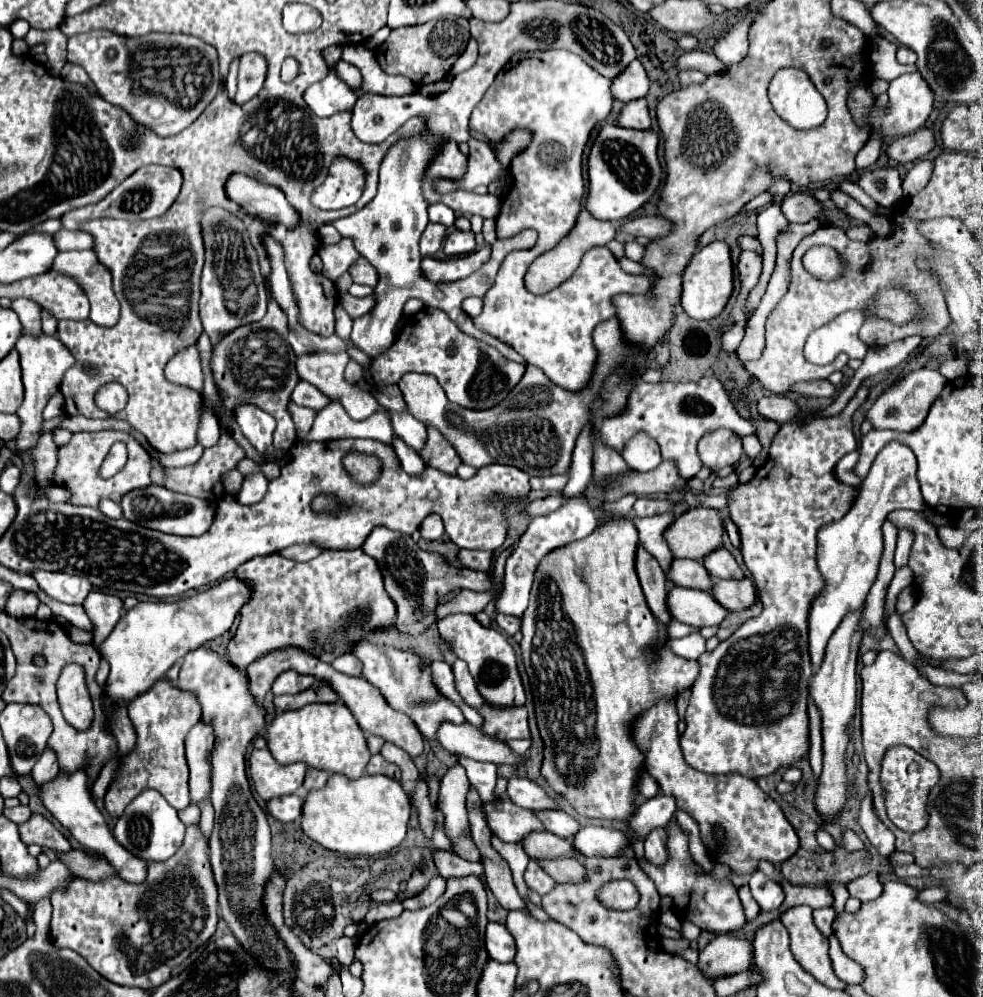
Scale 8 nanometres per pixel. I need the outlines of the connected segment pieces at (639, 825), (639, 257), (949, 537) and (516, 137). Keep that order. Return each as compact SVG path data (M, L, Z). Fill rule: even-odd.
M657 795L651 799L645 799L637 813L633 815L635 819L631 819L629 825L629 837L633 841L633 835L637 835L639 839L643 839L651 829L659 827L659 825L667 825L667 821L675 815L677 805L675 805L675 797L673 795Z
M625 243L625 257L629 257L631 261L643 261L645 253L643 253L643 245L641 243Z
M951 525L939 527L939 539L949 549L959 549L963 545L965 538L965 531L959 529L959 527L952 527Z
M515 129L513 133L509 133L509 135L499 143L499 147L495 147L497 161L499 161L503 167L509 167L511 159L513 159L517 153L521 153L525 147L529 147L531 139L533 139L531 131Z

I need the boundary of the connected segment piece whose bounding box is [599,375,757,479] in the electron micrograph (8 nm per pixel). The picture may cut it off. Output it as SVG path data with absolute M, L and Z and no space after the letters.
M711 375L711 377L701 377L699 381L655 383L655 385L639 379L631 387L625 411L605 417L599 427L599 433L601 433L601 441L607 447L615 449L617 453L621 453L625 443L631 437L635 437L637 433L649 435L659 443L663 459L673 459L679 465L679 473L683 473L683 477L691 479L703 467L699 453L697 453L699 437L703 437L703 433L707 433L711 429L719 429L719 427L731 429L741 435L757 435L757 429L735 411L731 399L727 397L719 379Z

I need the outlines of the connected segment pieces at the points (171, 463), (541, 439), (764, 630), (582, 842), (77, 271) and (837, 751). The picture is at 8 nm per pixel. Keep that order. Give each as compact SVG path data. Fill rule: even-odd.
M195 445L191 449L185 449L185 451L179 451L179 453L173 453L173 455L163 455L159 453L159 459L165 467L187 467L187 465L193 465L201 459L203 455L203 445Z
M617 317L601 321L593 331L593 341L599 351L599 361L589 387L581 393L559 389L541 369L531 365L527 367L519 385L505 397L505 401L485 411L465 409L451 403L435 375L407 373L399 381L399 389L405 397L409 413L421 423L435 425L455 445L459 457L463 457L463 463L473 467L503 463L513 465L529 475L563 473L563 469L569 469L571 465L571 449L575 447L575 437L579 435L579 429L593 417L597 409L595 405L601 403L603 381L613 373L615 365L623 361L625 369L631 369L631 375L643 375L653 361L651 351L633 347L625 341Z
M861 387L855 397L847 403L847 407L839 413L839 415L817 415L815 411L801 411L791 423L785 423L779 427L775 439L773 439L773 445L771 445L771 453L769 453L769 459L763 467L757 469L755 477L749 481L749 483L739 483L735 489L731 489L729 493L729 499L727 499L727 511L729 511L729 519L737 525L739 529L739 537L741 537L741 555L743 555L743 561L745 561L745 567L751 571L751 577L759 589L759 599L763 603L763 613L755 619L749 619L747 623L743 623L727 641L719 643L719 647L711 653L703 653L697 661L699 661L699 677L693 685L693 691L691 691L691 701L689 701L689 707L687 707L687 731L685 735L681 735L681 751L685 755L685 761L695 767L697 771L703 771L703 773L743 773L751 779L755 777L763 777L763 775L769 775L773 773L775 769L779 767L789 767L793 761L801 759L807 755L809 751L809 719L807 719L807 697L809 697L809 679L811 679L811 659L809 659L809 645L807 645L807 619L809 619L809 609L811 609L811 603L821 595L823 587L825 587L825 579L823 575L817 571L817 531L821 527L825 527L827 523L831 521L839 521L847 515L847 511L851 509L851 505L855 503L857 495L859 495L859 489L857 487L851 487L851 485L843 485L837 481L835 477L835 465L837 461L855 451L857 449L857 439L853 435L853 423L851 423L851 417L855 413L855 409L867 399L869 395L869 389L867 387Z
M585 827L581 829L575 839L575 851L585 857L619 857L627 843L627 833L607 827Z
M92 249L67 251L55 257L51 269L71 275L91 301L89 319L101 327L113 327L119 321L119 301L111 289L111 273L101 265Z
M865 605L861 607L861 609L857 609L857 611L851 611L851 613L847 613L845 617L843 617L843 621L841 621L841 625L839 625L839 629L835 629L835 633L833 633L833 637L831 637L831 641L827 643L827 649L825 649L825 659L823 659L823 663L821 663L821 667L817 669L817 673L813 675L813 679L811 679L811 697L813 697L813 701L815 701L815 705L819 707L819 713L821 713L821 721L823 721L823 773L821 773L821 785L819 785L819 791L817 791L817 797L815 797L815 803L817 803L817 811L821 813L821 817L825 819L825 821L829 821L835 813L839 813L839 809L843 809L843 805L845 805L845 759L843 759L843 755L845 755L845 749L847 749L847 727L849 727L849 721L851 721L851 717L853 717L853 713L855 713L855 695L857 695L857 653L859 653L859 643L861 643L861 637L863 637L863 631L861 631L861 627L859 627L859 623L861 623L861 617L863 617L863 609L865 609Z

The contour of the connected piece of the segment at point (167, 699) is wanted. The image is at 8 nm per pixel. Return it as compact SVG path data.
M167 679L159 681L159 685L155 685L155 689L149 689L147 693L143 693L143 697L137 697L135 701L131 701L131 705L127 705L129 709L129 719L135 725L137 731L137 747L131 751L131 755L121 757L121 773L117 777L117 781L111 783L107 795L105 795L105 809L111 817L121 817L125 807L145 789L155 789L159 791L177 811L185 809L189 805L189 767L187 767L187 759L185 759L185 737L191 731L193 725L197 725L201 721L201 709L199 703L195 701L195 697L191 697L191 693L181 693L181 689L177 689L173 683L169 683Z

